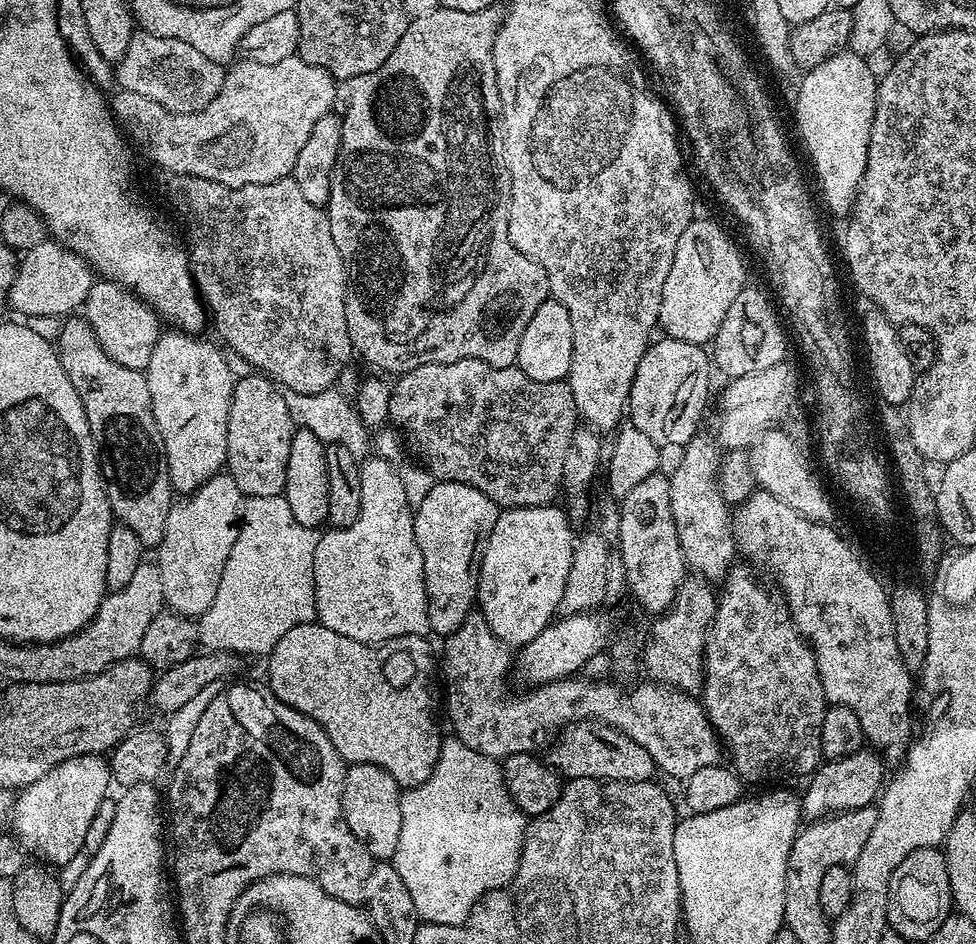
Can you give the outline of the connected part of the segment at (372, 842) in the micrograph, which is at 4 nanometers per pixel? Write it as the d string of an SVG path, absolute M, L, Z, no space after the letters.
M354 764L345 771L344 789L342 790L342 810L346 826L374 854L374 858L391 861L398 846L398 834L402 832L402 806L400 798L402 789L382 766L373 764Z

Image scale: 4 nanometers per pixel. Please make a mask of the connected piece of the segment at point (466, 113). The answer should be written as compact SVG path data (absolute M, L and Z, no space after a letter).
M493 2L490 6L486 6L486 10L478 10L477 12L450 10L441 6L438 10L433 10L431 14L426 14L422 18L411 18L406 26L406 34L402 34L402 38L398 38L398 46L394 46L394 54L390 54L390 58L386 58L386 62L382 62L382 66L378 66L378 70L374 70L370 74L358 74L354 78L346 78L336 85L334 111L340 117L342 124L342 146L338 150L336 169L332 175L332 185L330 186L330 198L326 205L328 221L330 222L330 235L334 238L334 246L338 246L338 250L342 254L344 269L348 275L346 330L350 330L353 353L357 357L361 356L366 363L373 364L376 368L381 368L384 372L403 374L414 370L418 366L458 362L462 358L481 360L495 368L511 368L516 362L518 346L522 342L522 334L526 334L526 325L529 324L530 318L534 318L534 313L538 310L538 306L542 306L542 302L546 302L550 298L546 270L542 270L542 266L538 266L538 262L526 258L526 254L519 252L508 240L508 207L512 197L512 183L508 177L508 163L504 161L504 129L500 111L500 91L496 89L496 71L494 70L494 58L492 57L494 38L498 34L500 23L504 20L505 11L506 8L503 3L500 5L500 2Z

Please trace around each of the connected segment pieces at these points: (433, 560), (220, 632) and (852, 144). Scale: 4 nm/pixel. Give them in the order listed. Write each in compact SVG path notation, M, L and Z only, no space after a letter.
M458 482L433 483L430 494L414 509L412 521L414 534L418 542L418 550L422 550L422 566L424 567L424 585L428 599L428 626L440 638L446 638L467 616L473 615L474 605L478 600L480 586L480 555L484 552L484 544L488 541L490 530L494 530L494 522L498 509L486 494L474 490L474 486L466 486Z
M283 496L247 497L242 504L234 550L230 550L230 558L226 558L226 566L222 570L222 582L218 582L218 594L214 594L210 610L198 618L201 645L208 652L235 652L244 658L264 658L289 630L294 630L294 626L313 623L316 620L314 550L319 541L317 529L307 528L296 521L290 511L290 502L286 502Z
M850 50L835 52L829 56L826 62L820 66L814 66L803 73L800 80L800 89L796 92L796 128L800 131L800 140L804 143L804 148L808 151L808 156L812 159L812 168L816 171L816 180L820 183L820 192L824 195L824 200L828 203L828 208L836 216L847 217L852 211L852 204L856 201L856 191L860 188L862 174L866 174L866 158L868 157L868 147L870 146L870 126L874 122L874 110L876 109L876 86L878 83L877 73L872 73L872 68L867 59Z

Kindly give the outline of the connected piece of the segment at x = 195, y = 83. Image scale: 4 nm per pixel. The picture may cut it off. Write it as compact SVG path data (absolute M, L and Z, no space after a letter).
M139 30L133 31L130 46L126 46L126 54L114 68L116 80L123 91L142 94L148 100L166 106L171 112L200 112L210 106L218 90L222 90L225 71L225 65L210 62L204 55L198 54L194 46L186 46L186 42L178 42L178 38L158 38Z

